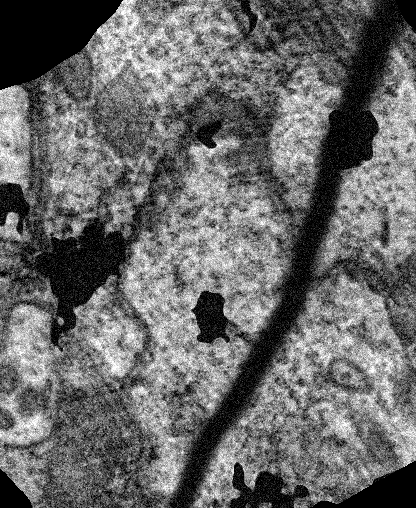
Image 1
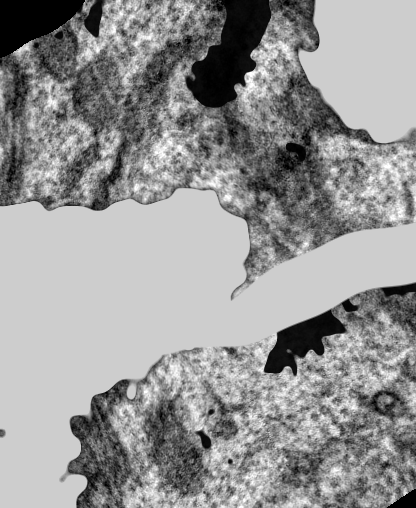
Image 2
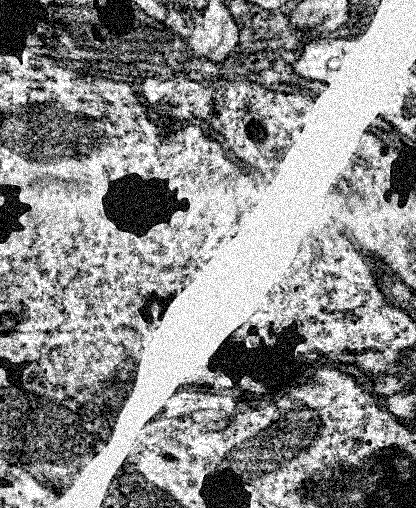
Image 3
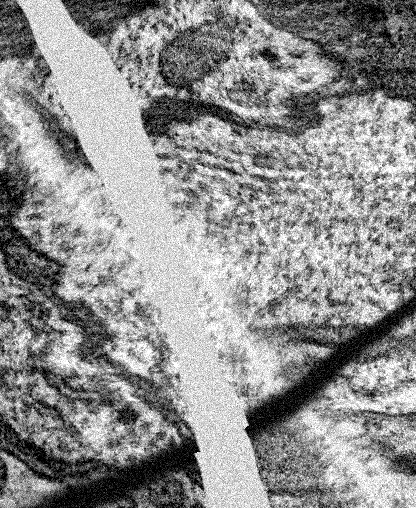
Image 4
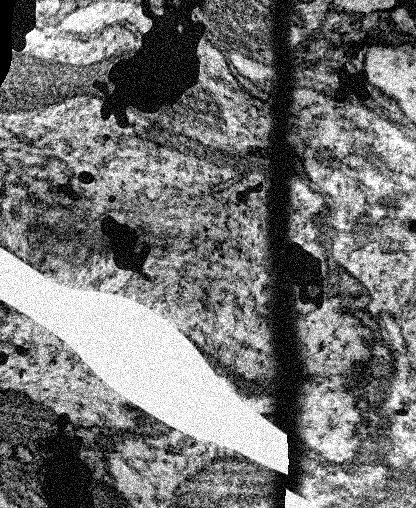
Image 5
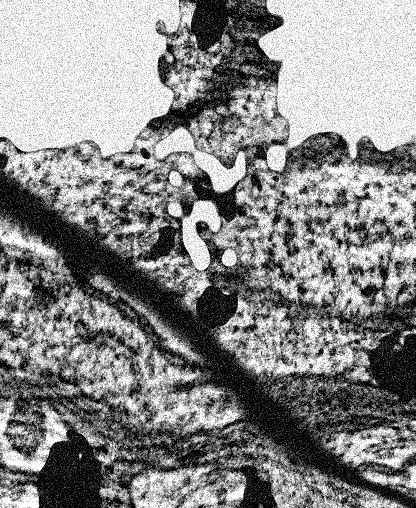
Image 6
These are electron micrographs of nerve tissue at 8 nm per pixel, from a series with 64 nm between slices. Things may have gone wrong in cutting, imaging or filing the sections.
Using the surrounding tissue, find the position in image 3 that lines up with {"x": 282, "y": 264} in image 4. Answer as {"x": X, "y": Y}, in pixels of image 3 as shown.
{"x": 157, "y": 238}

